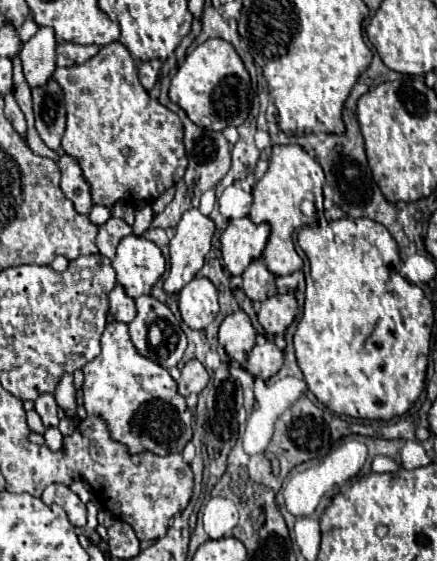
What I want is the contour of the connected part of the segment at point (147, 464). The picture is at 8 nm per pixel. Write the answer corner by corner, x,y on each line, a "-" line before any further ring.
86,417
80,421
72,435
72,445
66,447
66,453
54,453
54,457
56,483
70,485
72,479
82,477
90,483
94,493
102,489
102,505
112,511
114,517
130,523
140,541
164,537
170,519
188,505
192,495
192,469
180,453
166,457
156,457
154,453
128,455
126,447
110,437
100,417

